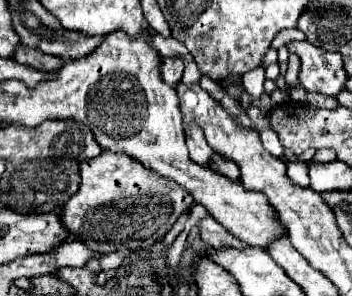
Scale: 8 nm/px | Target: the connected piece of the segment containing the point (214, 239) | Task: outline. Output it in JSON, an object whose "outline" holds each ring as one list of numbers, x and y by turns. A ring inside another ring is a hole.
{"outline":[[207,216,205,220,199,222,201,226,201,238,213,246,213,248,221,248,221,246,233,246,233,248,239,248,239,246,247,246,245,242,237,240,231,232,227,232,219,222,215,222,211,216]]}

